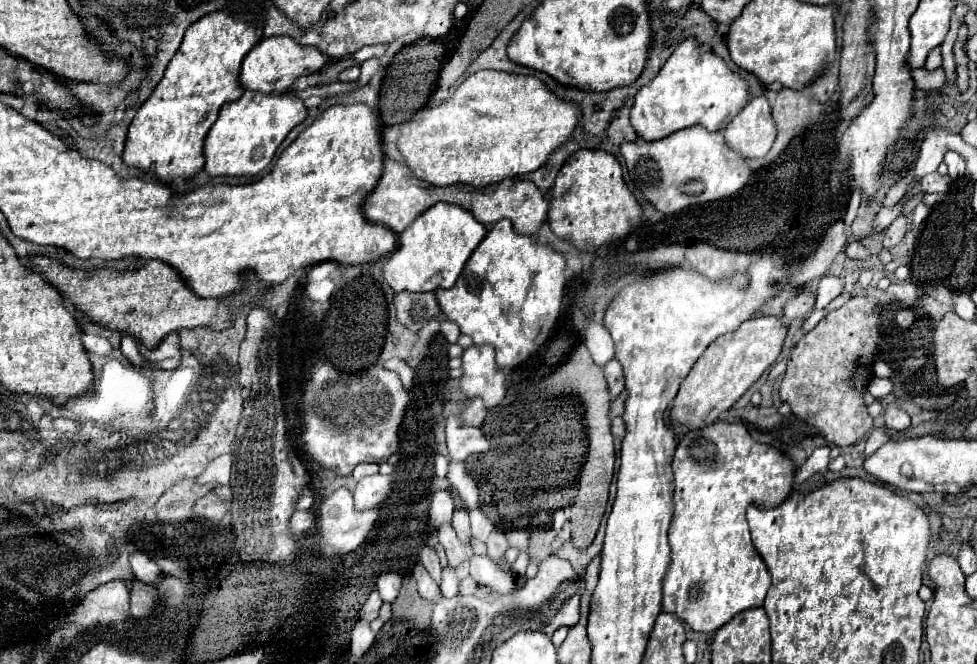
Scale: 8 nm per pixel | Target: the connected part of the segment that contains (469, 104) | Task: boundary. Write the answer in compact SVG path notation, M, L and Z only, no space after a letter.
M478 70L458 86L452 98L434 108L422 108L410 122L404 122L400 126L398 150L406 158L410 170L434 186L462 182L474 188L484 188L488 184L542 168L550 154L572 138L580 120L582 112L576 102L558 98L542 80L534 76L508 74L500 70Z

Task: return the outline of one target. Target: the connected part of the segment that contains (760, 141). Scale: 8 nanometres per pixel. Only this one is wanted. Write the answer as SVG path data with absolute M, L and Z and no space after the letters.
M766 96L752 98L740 114L724 128L724 142L728 148L734 148L748 164L762 160L776 136L776 126L770 114Z

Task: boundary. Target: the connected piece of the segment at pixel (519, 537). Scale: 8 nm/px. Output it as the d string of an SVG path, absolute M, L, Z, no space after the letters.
M518 530L518 532L507 532L508 544L516 546L518 550L529 554L528 552L528 531Z

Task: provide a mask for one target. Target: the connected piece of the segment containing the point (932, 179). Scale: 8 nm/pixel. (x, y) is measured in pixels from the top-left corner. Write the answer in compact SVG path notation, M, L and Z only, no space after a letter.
M937 171L933 172L920 180L922 186L921 192L946 194L950 188L951 182L952 180L948 175L941 175Z

